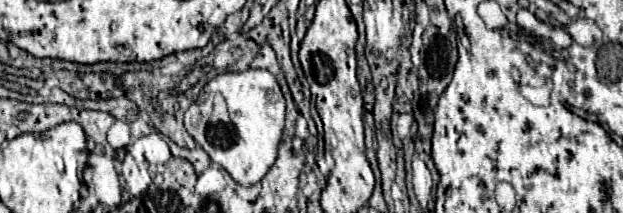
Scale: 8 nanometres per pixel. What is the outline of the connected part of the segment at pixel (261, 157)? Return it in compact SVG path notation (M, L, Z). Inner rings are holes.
M248 68L244 72L224 72L206 82L190 108L184 112L184 126L188 134L206 150L206 154L220 164L240 186L260 182L278 156L278 144L284 130L286 102L276 78L262 68ZM222 94L228 106L230 122L212 122L214 96Z

